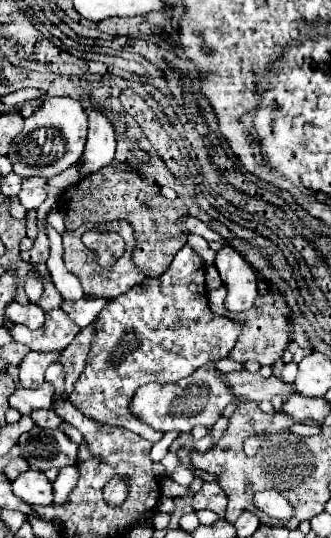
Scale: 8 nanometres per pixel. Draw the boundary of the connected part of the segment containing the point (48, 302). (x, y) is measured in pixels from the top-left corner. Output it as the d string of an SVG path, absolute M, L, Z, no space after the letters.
M49 280L49 282L45 282L43 284L43 294L41 294L41 300L37 302L45 312L49 312L49 310L55 310L55 308L61 308L61 304L63 304L63 298L61 298L61 294L59 294L59 290L53 286L53 282Z

